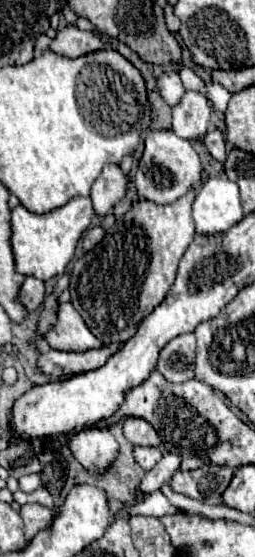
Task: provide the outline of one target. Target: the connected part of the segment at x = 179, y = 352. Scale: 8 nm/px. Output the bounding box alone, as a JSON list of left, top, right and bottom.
[157,333,195,383]

